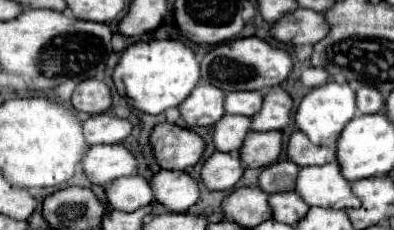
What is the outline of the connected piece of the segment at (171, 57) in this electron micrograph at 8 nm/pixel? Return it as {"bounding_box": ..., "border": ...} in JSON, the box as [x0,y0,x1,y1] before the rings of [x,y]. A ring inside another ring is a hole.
{"bounding_box":[114,41,200,115],"border":[[[138,41],[122,53],[120,63],[114,69],[114,83],[138,111],[158,115],[186,101],[200,83],[200,63],[196,61],[194,51],[182,41]]]}

